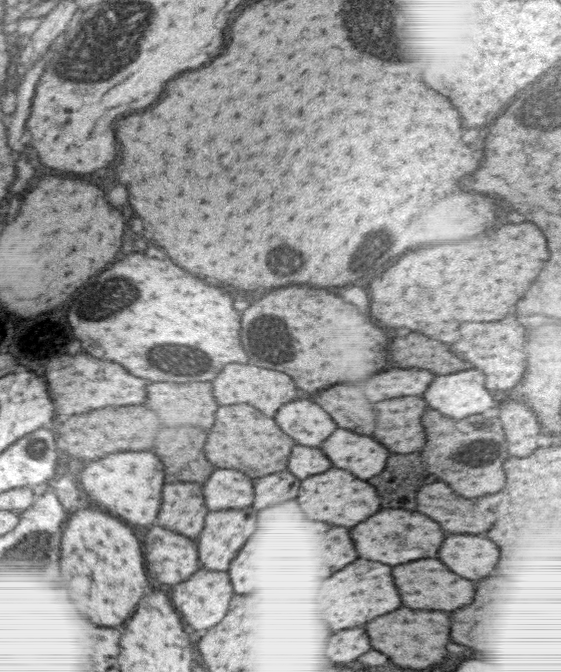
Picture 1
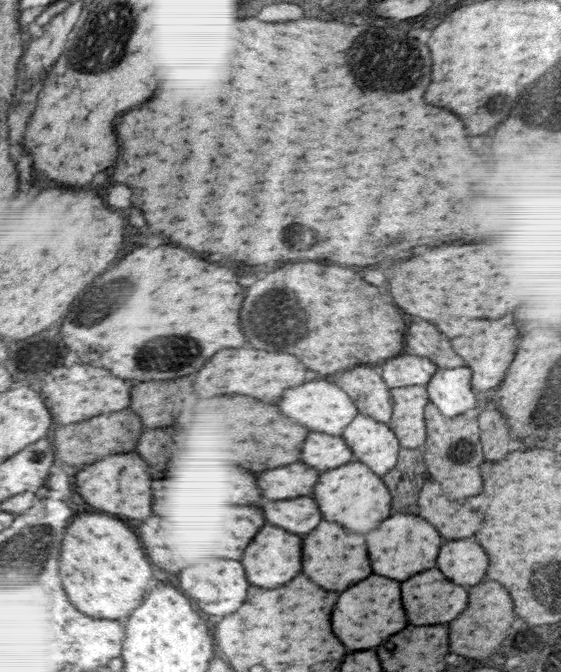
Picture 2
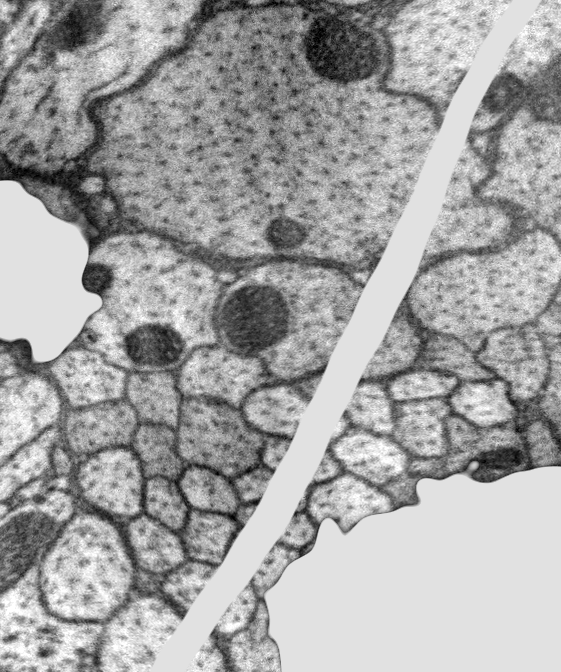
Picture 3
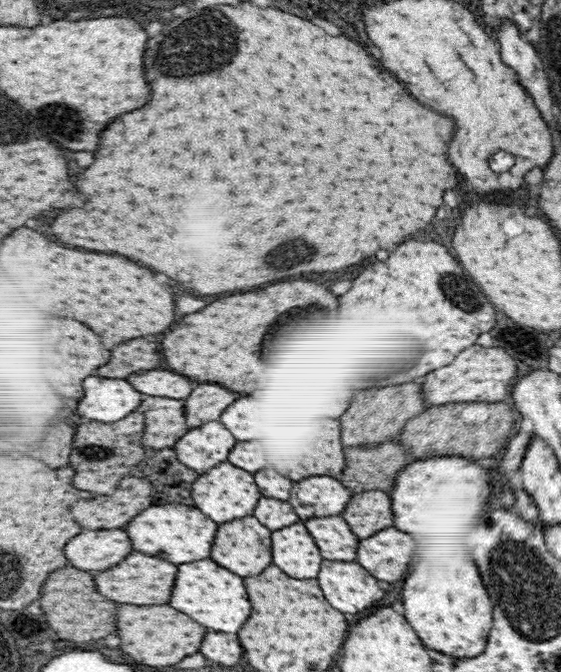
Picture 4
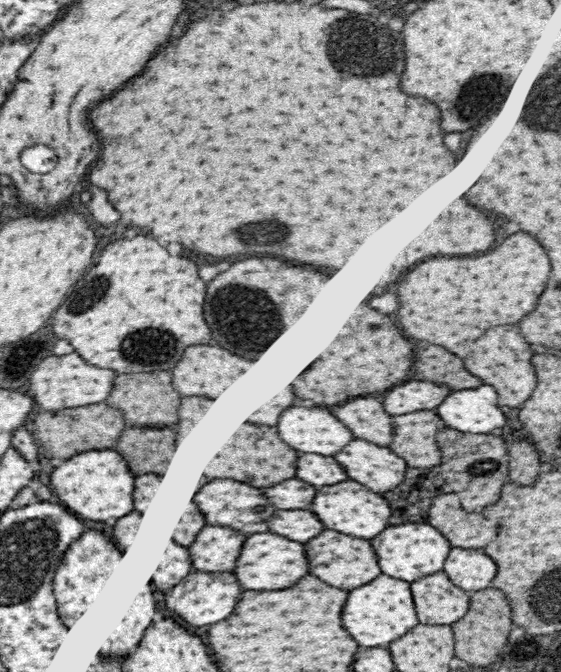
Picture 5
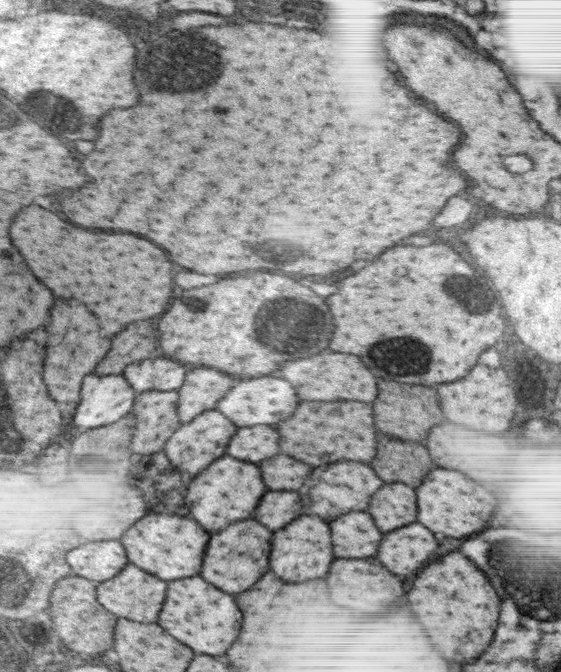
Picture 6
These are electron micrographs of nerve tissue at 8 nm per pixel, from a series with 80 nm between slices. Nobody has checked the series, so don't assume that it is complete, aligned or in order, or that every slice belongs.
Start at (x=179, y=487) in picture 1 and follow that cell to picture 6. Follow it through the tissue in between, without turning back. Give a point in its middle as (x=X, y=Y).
(x=395, y=505)

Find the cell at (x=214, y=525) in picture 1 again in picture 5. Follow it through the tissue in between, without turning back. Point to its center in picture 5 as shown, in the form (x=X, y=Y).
(x=215, y=550)

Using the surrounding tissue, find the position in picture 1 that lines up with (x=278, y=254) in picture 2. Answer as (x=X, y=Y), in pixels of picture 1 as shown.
(x=262, y=281)

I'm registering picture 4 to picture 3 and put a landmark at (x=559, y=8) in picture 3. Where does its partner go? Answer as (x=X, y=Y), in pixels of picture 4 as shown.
(x=1, y=43)

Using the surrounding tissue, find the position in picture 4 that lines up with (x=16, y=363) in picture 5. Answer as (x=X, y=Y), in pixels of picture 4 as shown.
(x=534, y=353)

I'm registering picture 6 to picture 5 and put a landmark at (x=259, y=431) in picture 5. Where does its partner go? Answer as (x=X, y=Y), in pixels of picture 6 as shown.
(x=314, y=406)

